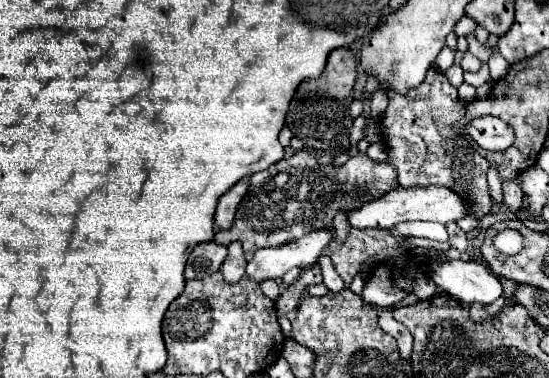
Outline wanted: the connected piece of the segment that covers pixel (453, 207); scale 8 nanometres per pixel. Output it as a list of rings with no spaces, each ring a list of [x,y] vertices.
[[[430,185],[430,187],[396,187],[390,193],[386,193],[384,197],[362,205],[362,209],[354,209],[348,215],[348,221],[352,227],[358,229],[368,229],[368,227],[382,227],[382,229],[392,229],[398,223],[404,221],[438,221],[438,223],[450,223],[450,221],[458,221],[462,217],[466,217],[470,213],[472,203],[468,203],[462,195],[458,195],[456,191],[448,189],[448,187],[440,187],[440,185]]]

